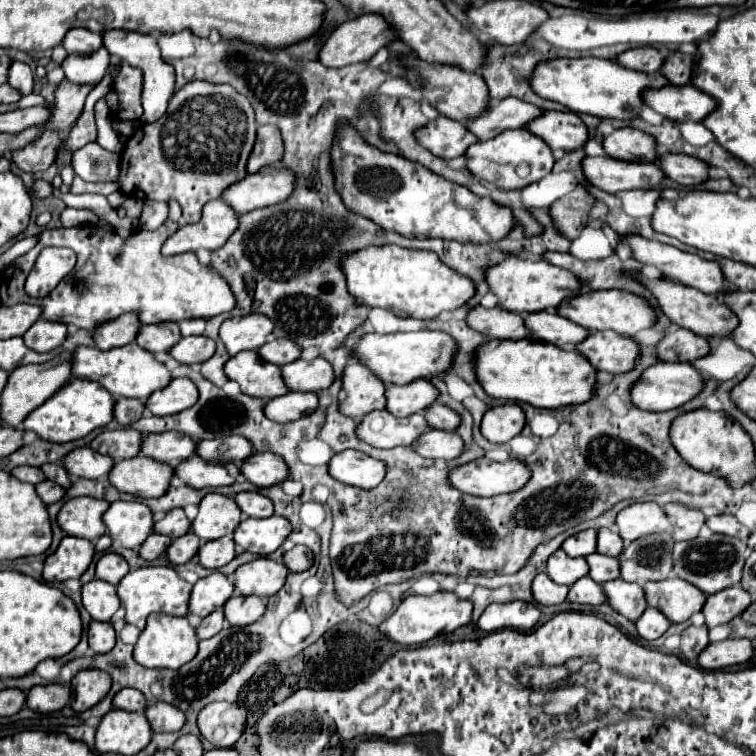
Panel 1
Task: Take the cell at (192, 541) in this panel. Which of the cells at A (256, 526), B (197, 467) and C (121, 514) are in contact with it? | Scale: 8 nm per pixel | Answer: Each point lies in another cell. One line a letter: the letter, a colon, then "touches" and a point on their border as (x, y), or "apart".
A: apart
B: apart
C: apart

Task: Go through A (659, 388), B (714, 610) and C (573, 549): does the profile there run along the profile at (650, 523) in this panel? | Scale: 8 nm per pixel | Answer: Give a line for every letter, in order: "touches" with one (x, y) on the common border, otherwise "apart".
A: apart
B: apart
C: apart

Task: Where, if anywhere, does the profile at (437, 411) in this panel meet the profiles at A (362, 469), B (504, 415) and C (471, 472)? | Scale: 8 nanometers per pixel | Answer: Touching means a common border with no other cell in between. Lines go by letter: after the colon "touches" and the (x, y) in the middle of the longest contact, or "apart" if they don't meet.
A: apart
B: apart
C: apart

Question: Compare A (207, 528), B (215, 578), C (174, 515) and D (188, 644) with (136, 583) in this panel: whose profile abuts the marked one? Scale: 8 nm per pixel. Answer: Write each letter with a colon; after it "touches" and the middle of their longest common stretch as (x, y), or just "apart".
A: apart
B: touches (188, 599)
C: apart
D: touches (161, 613)

